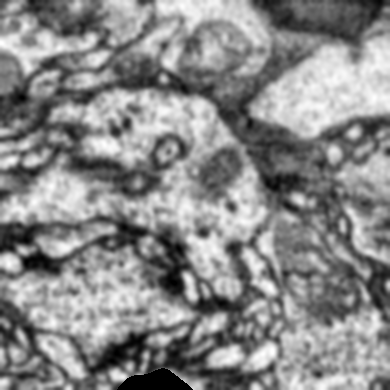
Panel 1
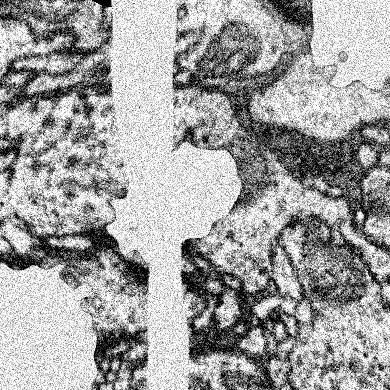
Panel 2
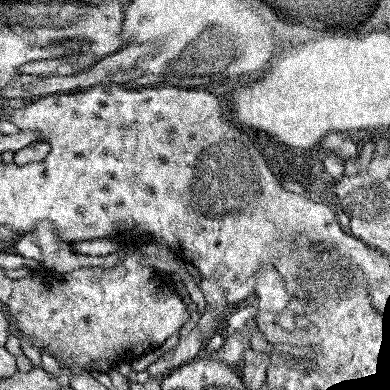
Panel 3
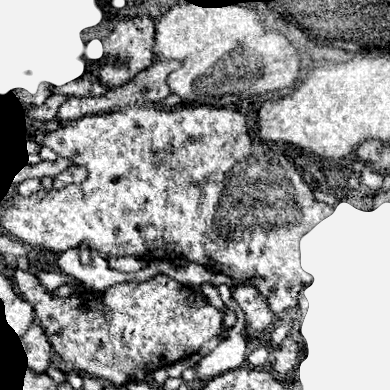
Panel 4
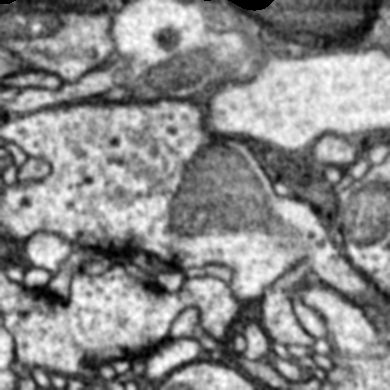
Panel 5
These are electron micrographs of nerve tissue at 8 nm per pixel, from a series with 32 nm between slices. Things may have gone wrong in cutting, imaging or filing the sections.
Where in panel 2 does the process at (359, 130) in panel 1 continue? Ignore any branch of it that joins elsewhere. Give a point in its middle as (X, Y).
(382, 135)

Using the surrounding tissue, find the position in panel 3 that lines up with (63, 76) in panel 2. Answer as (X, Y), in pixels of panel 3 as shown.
(82, 76)

